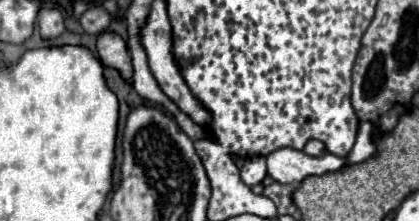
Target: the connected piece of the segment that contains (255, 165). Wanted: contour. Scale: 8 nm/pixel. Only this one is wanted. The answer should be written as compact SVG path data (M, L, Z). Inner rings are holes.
M253 156L249 160L251 162L245 162L245 166L241 168L241 178L243 178L245 184L261 184L267 176L265 158L263 156Z

